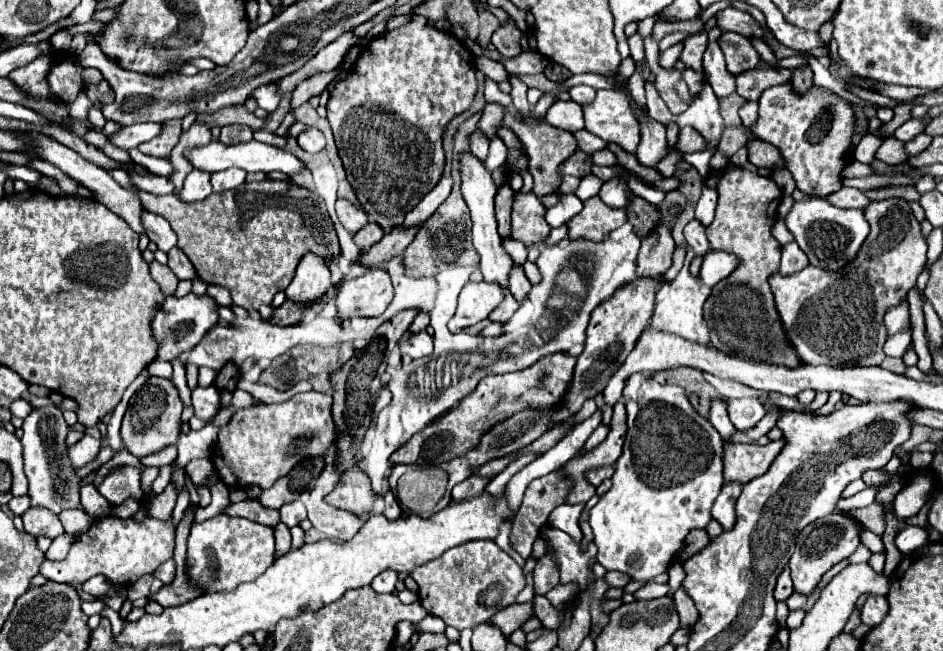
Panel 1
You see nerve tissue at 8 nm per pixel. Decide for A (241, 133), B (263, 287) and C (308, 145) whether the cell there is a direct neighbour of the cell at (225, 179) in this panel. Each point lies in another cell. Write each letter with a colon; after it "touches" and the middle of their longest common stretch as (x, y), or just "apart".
A: apart
B: touches (229, 189)
C: apart

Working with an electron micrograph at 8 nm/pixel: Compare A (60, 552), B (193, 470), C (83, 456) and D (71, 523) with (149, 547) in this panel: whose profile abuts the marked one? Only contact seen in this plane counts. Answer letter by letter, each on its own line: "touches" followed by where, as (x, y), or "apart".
A: touches (65, 557)
B: apart
C: apart
D: touches (85, 531)

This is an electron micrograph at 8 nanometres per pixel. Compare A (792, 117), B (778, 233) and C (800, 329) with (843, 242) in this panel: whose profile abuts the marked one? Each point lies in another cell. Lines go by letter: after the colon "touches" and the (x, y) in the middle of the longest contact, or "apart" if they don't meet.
A: touches (819, 197)
B: touches (788, 230)
C: touches (856, 252)

